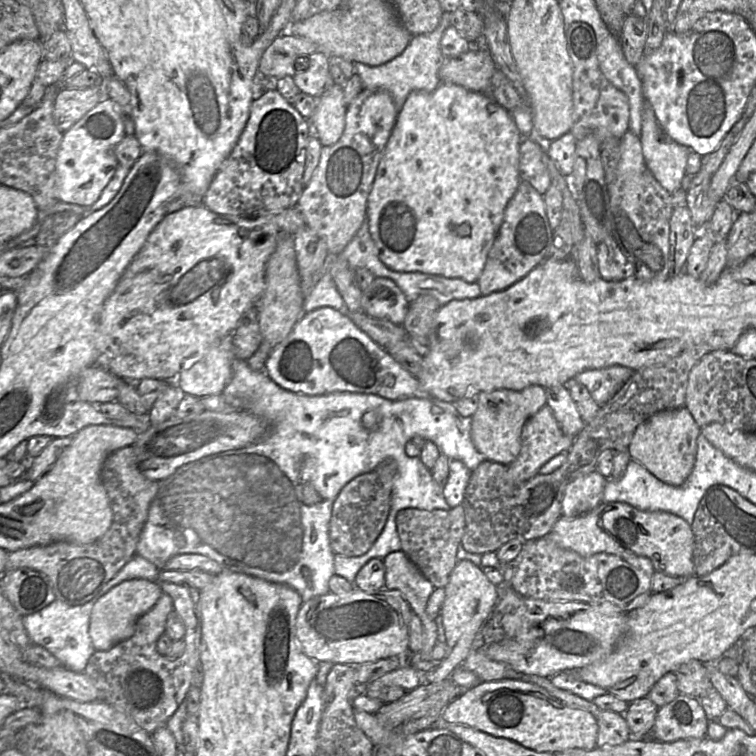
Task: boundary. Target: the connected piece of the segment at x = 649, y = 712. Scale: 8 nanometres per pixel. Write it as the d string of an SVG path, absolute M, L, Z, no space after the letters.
M647 697L629 703L625 721L632 739L648 739L658 710L659 707Z

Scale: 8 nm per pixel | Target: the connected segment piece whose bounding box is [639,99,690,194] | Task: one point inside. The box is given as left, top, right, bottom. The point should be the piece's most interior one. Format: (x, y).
(666, 159)

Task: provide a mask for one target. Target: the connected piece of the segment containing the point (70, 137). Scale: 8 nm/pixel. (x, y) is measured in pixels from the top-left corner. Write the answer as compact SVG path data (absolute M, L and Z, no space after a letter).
M111 99L99 101L64 132L56 157L58 201L84 207L94 204L116 172L114 150L124 136L122 119Z

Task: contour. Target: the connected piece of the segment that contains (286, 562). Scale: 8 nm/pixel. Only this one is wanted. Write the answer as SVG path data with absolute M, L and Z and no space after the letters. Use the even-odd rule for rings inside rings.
M233 359L231 368L231 380L220 395L227 395L238 398L243 402L243 410L241 411L247 411L265 420L268 424L267 435L256 443L248 445L246 447L213 454L183 465L182 467L178 468L172 475L160 481L158 492L150 504L147 519L139 536L139 540L136 546L136 555L134 555L121 568L121 570L103 586L103 588L92 600L83 605L70 606L58 599L55 599L48 606L41 609L40 611L22 617L24 629L29 639L31 640L31 643L45 648L58 661L60 661L62 666L66 667L67 669L76 673L84 673L88 660L95 651L89 635L89 621L91 611L96 601L100 597L105 595L107 592L109 592L113 587L126 580L144 579L150 582L158 582L159 571L164 570L166 562L175 555L200 554L207 556L216 561L224 570L247 574L273 583L286 584L295 589L302 597L303 601L306 601L313 597L329 593L329 582L330 579L334 576L334 574L342 576L346 578L349 582L354 584L357 573L368 561L373 558L383 559L392 552L401 551L401 542L396 526L396 517L399 511L406 508L416 508L427 511L432 511L436 509L448 510L451 508L449 504L445 501L442 494L442 490L436 485L432 477L431 471L427 467L425 467L419 457L409 457L406 454L405 445L410 442L414 436L418 435L424 438L425 440L432 441L437 445L442 454L446 455L451 460L455 459L461 461L471 471L475 470L481 463L486 460L485 456L475 448L471 439L472 416L461 416L456 410L454 403L441 401L436 398L407 398L402 400L388 400L374 394L351 392L335 392L325 395L309 396L304 394L293 393L281 388L271 378L269 378L265 371L255 371L251 369L246 361ZM370 411L377 412L380 415L380 423L375 430L367 430L361 425L361 418L365 413ZM386 458L393 458L396 461L397 473L395 475L393 484L390 512L381 534L379 535L373 546L369 549L369 551L364 555L358 557L346 557L342 555L335 555L330 546L329 540L329 524L335 499L337 498L342 488L348 482L350 482L352 479L361 474L372 471Z

